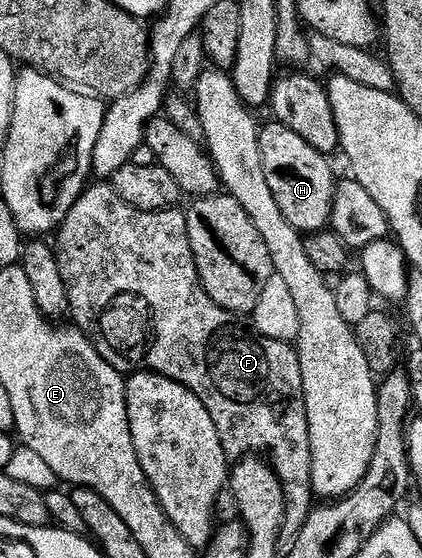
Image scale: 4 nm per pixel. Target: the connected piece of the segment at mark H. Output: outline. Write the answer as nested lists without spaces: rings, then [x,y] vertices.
[[[275,119],[270,120],[269,126],[261,129],[259,147],[263,155],[263,171],[267,175],[267,184],[271,187],[271,195],[275,195],[275,203],[279,203],[279,211],[287,215],[289,222],[295,225],[298,233],[302,235],[322,232],[323,225],[320,225],[320,221],[326,220],[335,188],[335,176],[333,177],[333,169],[329,166],[330,158],[315,151],[311,143],[303,143],[303,139],[299,139],[299,135],[291,131],[291,127],[283,127]]]

